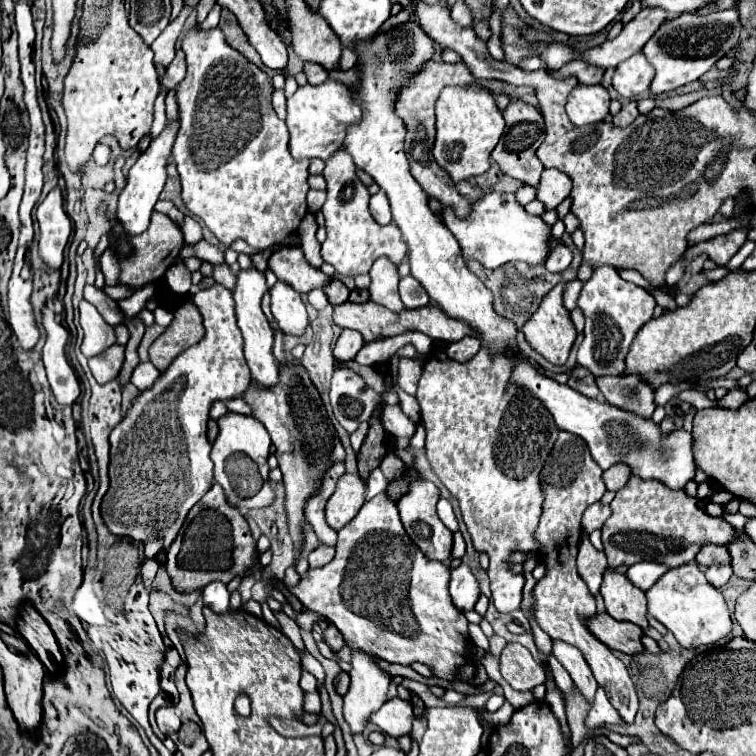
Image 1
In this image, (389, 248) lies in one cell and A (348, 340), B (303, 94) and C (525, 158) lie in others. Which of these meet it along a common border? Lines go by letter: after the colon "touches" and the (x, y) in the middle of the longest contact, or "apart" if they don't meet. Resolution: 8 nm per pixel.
A: apart
B: touches (333, 153)
C: apart

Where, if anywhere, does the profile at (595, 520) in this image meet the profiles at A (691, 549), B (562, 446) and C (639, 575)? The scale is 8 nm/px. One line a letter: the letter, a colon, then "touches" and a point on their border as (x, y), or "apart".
A: touches (608, 516)
B: touches (583, 513)
C: apart

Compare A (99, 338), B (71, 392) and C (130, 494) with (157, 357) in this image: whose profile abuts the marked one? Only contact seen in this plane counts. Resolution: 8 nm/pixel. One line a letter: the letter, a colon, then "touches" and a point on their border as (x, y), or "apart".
A: apart
B: apart
C: touches (196, 342)

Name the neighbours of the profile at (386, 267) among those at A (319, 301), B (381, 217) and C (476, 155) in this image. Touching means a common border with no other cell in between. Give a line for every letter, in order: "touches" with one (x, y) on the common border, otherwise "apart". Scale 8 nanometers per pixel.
A: apart
B: apart
C: apart

